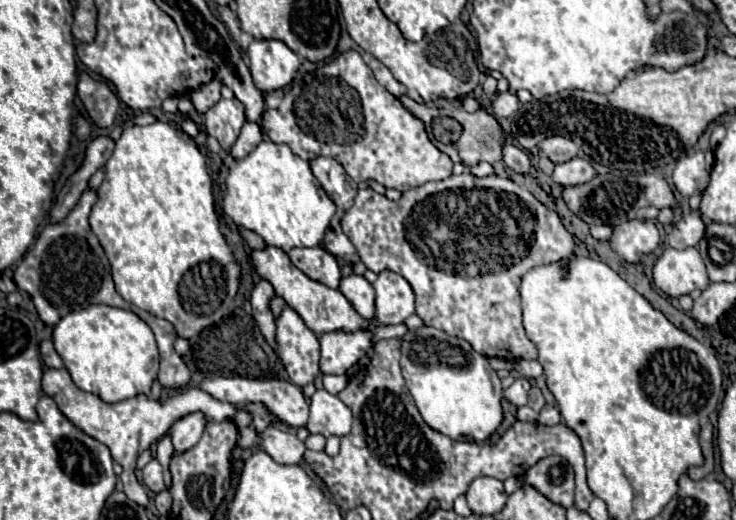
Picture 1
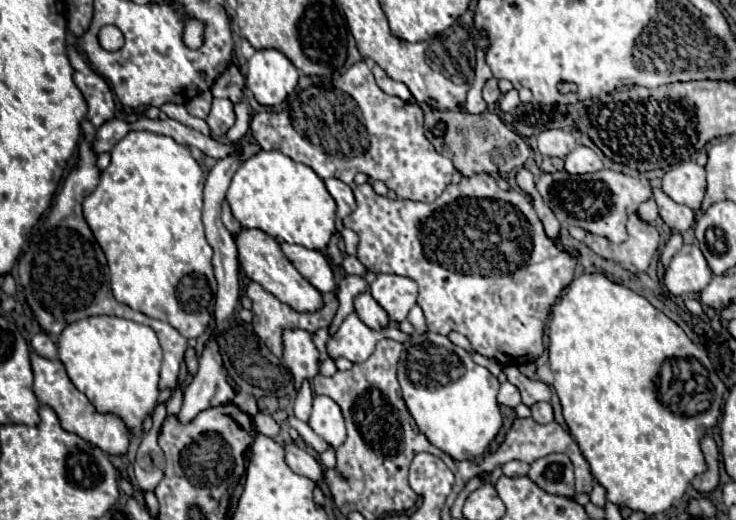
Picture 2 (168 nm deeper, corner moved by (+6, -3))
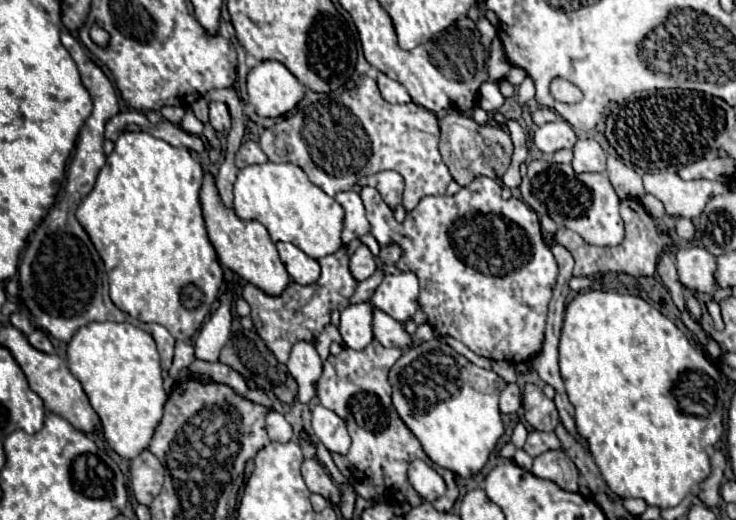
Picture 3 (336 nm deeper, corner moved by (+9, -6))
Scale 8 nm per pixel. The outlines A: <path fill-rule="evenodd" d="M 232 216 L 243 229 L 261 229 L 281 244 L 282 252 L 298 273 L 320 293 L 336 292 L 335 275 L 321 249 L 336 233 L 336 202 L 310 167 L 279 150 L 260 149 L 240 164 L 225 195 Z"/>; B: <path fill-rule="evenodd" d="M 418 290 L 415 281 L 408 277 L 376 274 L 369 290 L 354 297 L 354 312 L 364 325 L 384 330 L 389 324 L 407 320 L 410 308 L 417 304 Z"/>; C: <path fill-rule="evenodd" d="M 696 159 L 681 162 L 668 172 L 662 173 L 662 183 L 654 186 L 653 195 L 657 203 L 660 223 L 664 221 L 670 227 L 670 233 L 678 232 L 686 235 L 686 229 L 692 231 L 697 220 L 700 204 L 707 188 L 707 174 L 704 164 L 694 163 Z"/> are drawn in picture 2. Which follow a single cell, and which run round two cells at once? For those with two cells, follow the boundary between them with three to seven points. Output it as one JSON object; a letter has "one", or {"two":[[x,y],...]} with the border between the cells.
{"A":{"two":[[281,244],[283,242],[301,244],[307,248],[319,251]]},"B":{"two":[[369,290],[371,296],[387,315],[389,323]]},"C":{"two":[[659,185],[671,198],[689,206],[697,213]]}}

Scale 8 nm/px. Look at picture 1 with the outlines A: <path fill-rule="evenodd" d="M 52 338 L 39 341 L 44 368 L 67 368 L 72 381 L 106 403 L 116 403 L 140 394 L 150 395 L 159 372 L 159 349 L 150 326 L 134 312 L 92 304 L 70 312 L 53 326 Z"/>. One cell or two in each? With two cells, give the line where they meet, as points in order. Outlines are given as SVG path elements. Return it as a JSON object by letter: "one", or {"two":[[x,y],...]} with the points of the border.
{"A":{"two":[[51,338],[56,352],[63,366]]}}

